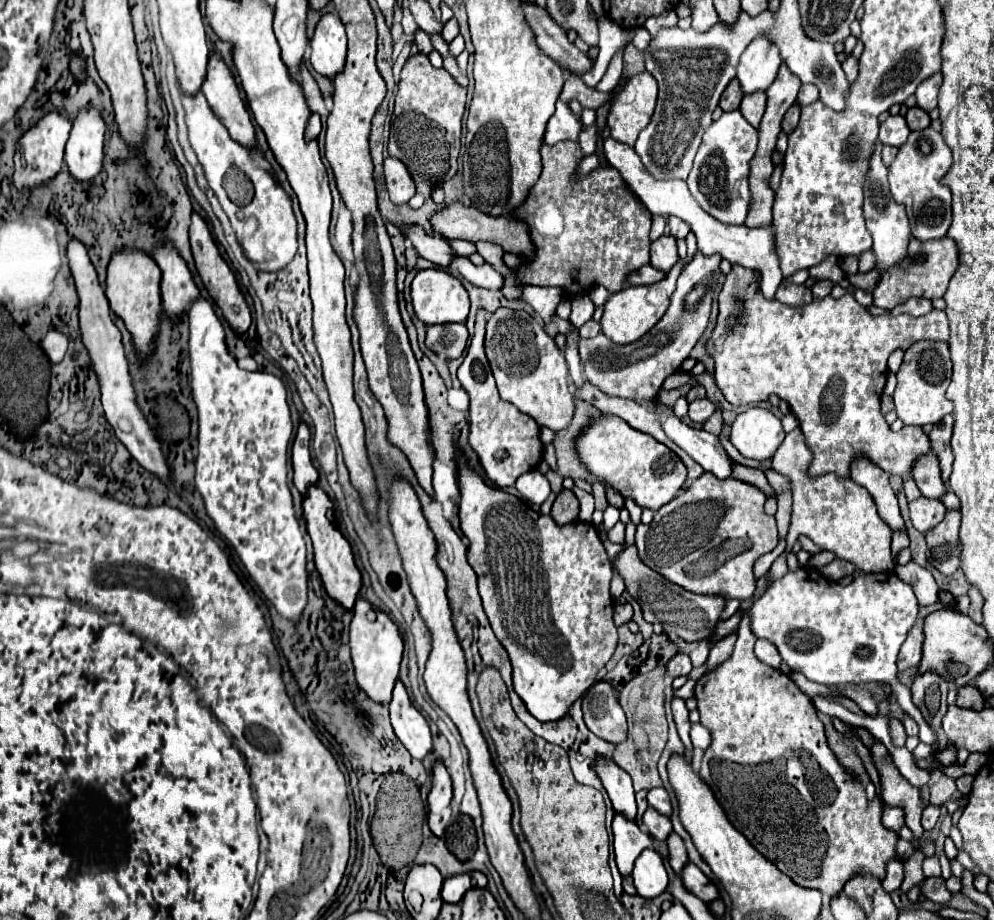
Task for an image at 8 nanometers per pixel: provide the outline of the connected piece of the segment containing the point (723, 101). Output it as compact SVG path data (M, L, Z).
M732 79L726 87L726 91L720 97L720 107L722 111L730 111L730 109L738 109L742 101L742 91L740 91L740 83L738 79Z

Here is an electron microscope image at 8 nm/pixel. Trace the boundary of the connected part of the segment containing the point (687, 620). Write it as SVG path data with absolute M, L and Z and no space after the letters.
M624 547L624 551L618 555L616 569L624 577L626 591L640 603L644 619L648 623L660 623L666 635L676 635L692 643L706 639L716 629L720 615L726 607L726 599L722 599L722 595L698 595L678 587L676 583L670 583L638 559L636 547Z

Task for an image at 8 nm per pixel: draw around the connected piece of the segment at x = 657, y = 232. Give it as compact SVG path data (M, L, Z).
M654 215L652 217L652 226L650 231L650 240L651 242L657 240L664 233L666 222L662 216Z

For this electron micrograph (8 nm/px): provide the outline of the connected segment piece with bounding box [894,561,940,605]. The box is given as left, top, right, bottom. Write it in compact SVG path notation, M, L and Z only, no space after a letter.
M910 561L906 565L898 565L894 573L900 573L900 577L914 587L916 599L920 605L936 605L938 603L938 585L932 577L932 573L918 563Z

